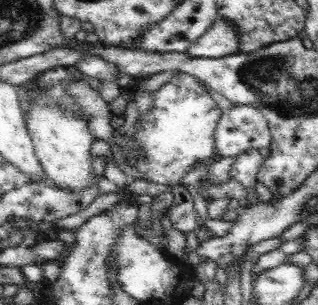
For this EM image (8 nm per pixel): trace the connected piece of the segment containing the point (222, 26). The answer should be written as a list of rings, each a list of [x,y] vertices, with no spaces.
[[[220,16],[206,29],[184,54],[192,58],[213,59],[228,54],[236,54],[240,47],[240,38],[236,25]]]

